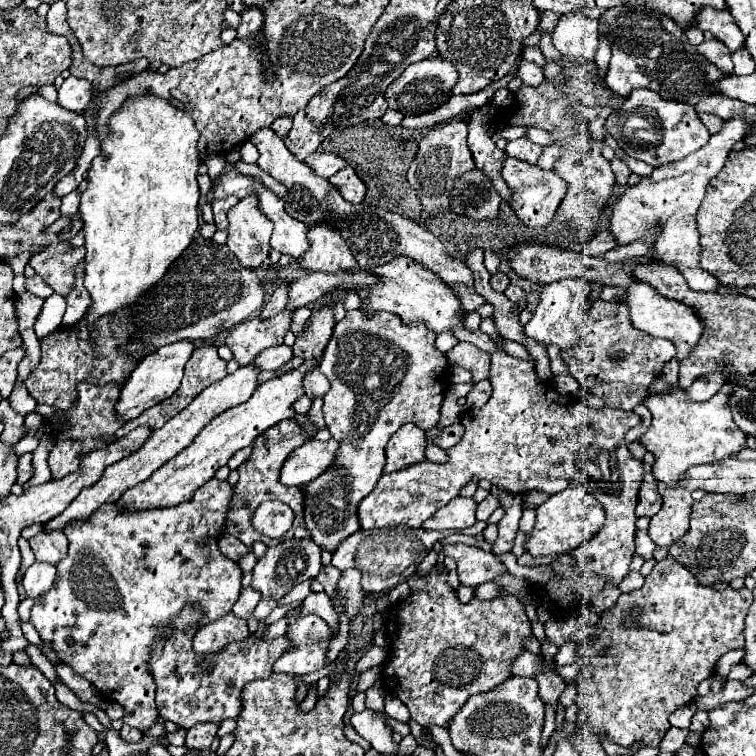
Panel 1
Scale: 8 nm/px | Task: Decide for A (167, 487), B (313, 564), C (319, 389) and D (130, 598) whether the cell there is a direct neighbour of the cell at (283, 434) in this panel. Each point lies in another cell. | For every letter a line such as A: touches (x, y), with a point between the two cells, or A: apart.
A: touches (269, 428)
B: touches (289, 538)
C: apart
D: touches (227, 511)

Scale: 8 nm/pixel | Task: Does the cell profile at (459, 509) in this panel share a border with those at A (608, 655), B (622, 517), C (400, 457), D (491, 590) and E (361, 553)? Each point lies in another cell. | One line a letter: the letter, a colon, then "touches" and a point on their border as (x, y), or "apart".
A: apart
B: touches (438, 509)
C: apart
D: apart
E: touches (437, 529)

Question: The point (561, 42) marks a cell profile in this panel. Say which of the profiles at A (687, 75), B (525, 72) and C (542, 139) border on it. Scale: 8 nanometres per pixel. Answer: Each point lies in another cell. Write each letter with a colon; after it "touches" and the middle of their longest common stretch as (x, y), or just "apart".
A: touches (598, 26)
B: apart
C: apart

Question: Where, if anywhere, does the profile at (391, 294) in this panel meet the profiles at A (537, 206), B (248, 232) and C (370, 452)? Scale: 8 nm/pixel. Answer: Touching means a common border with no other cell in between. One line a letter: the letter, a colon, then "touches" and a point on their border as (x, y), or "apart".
A: apart
B: apart
C: touches (400, 318)

